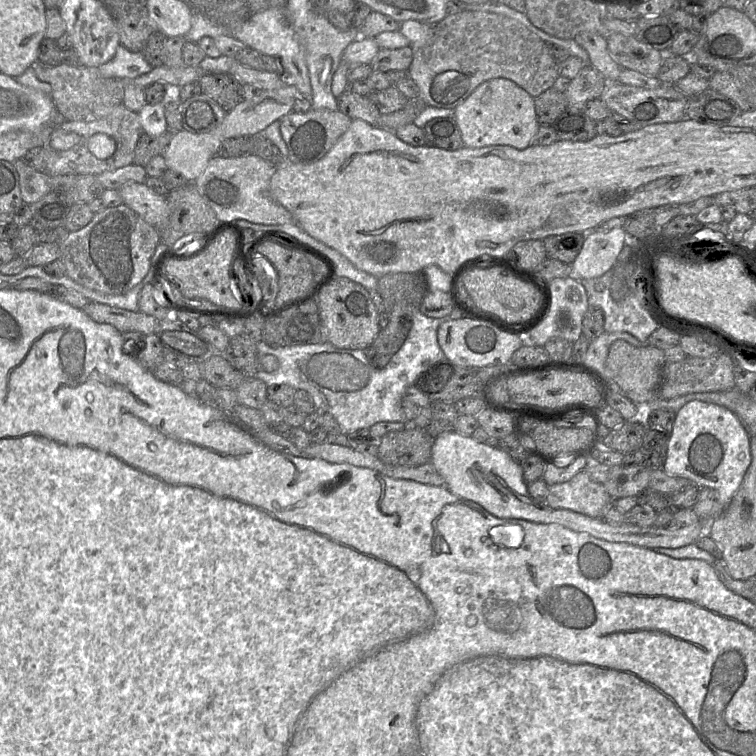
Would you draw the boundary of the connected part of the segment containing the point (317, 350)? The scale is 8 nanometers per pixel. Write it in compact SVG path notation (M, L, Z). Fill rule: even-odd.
M417 311L417 312L415 313L415 315L413 316L412 327L411 327L411 329L410 329L410 331L409 331L409 334L408 334L408 336L407 336L407 338L406 338L404 344L403 344L402 347L391 357L389 363L388 363L387 366L386 366L385 368L383 368L383 369L377 369L377 368L373 367L373 366L370 364L370 362L368 361L368 359L367 359L367 357L366 357L366 355L365 355L365 353L364 353L363 350L342 349L342 348L338 348L338 347L332 345L332 344L329 343L329 342L325 342L325 343L323 343L323 344L291 345L291 346L283 346L283 347L271 347L271 346L269 346L268 344L266 344L264 341L260 341L259 343L257 343L258 361L259 361L259 355L273 355L273 356L275 356L275 357L279 360L279 368L278 368L275 372L272 372L272 373L268 373L268 372L265 372L265 371L263 371L263 370L260 370L260 371L256 374L255 377L256 377L256 378L259 378L260 380L262 380L267 386L286 384L286 385L289 385L289 386L293 387L295 390L300 390L300 389L301 389L301 390L305 390L306 392L308 392L308 393L312 396L312 398L313 398L313 400L314 400L316 406L319 407L320 409L322 409L322 414L324 414L324 413L329 413L329 414L331 414L331 415L337 420L337 422L338 422L338 424L339 424L339 426L340 426L340 428L341 428L341 433L343 433L343 434L349 434L349 433L354 432L354 431L357 431L357 430L359 430L359 429L369 429L372 425L374 425L374 424L376 424L376 423L378 423L378 422L403 422L403 423L407 423L407 424L412 424L412 423L408 423L408 422L406 421L406 417L405 417L405 415L404 415L404 413L403 413L403 411L402 411L402 409L401 409L401 401L402 401L402 399L403 399L403 394L404 394L405 390L406 390L409 386L414 385L415 381L417 380L417 378L419 377L419 375L420 375L422 372L424 372L426 369L428 369L428 368L429 368L431 365L433 365L434 363L436 363L436 362L438 362L438 361L440 361L440 360L442 360L442 359L445 358L444 352L443 352L442 349L440 348L439 343L438 343L438 340L437 340L437 330L438 330L438 327L442 324L442 322L444 322L444 321L447 320L447 319L448 319L448 318L430 318L430 317L425 316L421 311Z

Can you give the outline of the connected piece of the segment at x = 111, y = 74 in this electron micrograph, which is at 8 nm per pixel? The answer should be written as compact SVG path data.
M120 44L114 57L101 65L98 71L104 78L134 79L152 69L141 52L132 52Z

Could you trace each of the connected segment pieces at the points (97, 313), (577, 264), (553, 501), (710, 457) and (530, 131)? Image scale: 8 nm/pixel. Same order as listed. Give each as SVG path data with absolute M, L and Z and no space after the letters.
M88 302L82 311L97 323L112 325L120 333L139 332L147 336L153 334L159 321L140 311L129 311L98 302Z
M624 228L595 229L586 233L583 246L571 264L569 277L576 280L597 278L613 269L627 240Z
M583 470L570 480L548 487L546 504L554 509L567 509L594 519L603 519L604 507L613 499L603 484L594 482Z
M692 400L676 413L662 468L668 476L687 478L699 488L715 489L726 508L750 463L750 434L734 412L718 404Z
M493 78L480 84L453 110L465 147L481 148L507 145L525 149L533 144L539 122L534 98L523 88L506 78Z

